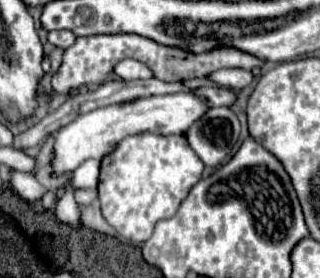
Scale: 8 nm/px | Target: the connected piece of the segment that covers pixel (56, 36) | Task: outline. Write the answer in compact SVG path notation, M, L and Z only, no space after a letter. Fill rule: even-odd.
M49 31L49 33L47 33L47 39L49 39L49 43L53 43L55 47L67 49L77 37L75 37L71 31Z

